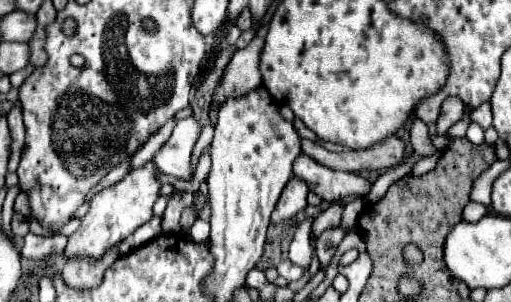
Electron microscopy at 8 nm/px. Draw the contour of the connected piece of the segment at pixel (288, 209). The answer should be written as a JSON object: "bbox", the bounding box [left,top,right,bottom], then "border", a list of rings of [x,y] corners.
{"bbox":[271,178,307,222],"border":[[[291,178],[285,186],[285,190],[281,192],[281,198],[271,214],[271,222],[283,222],[283,220],[289,220],[293,218],[297,212],[301,212],[305,206],[307,206],[307,184],[299,178]]]}

